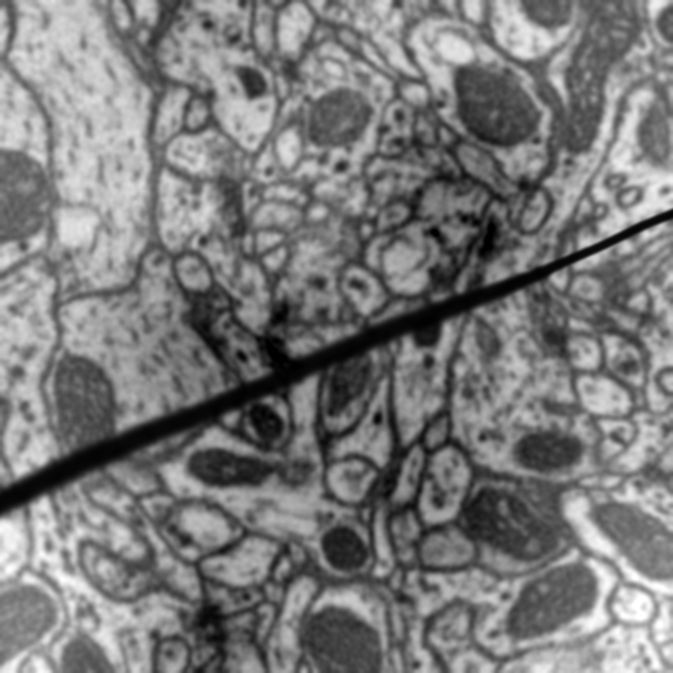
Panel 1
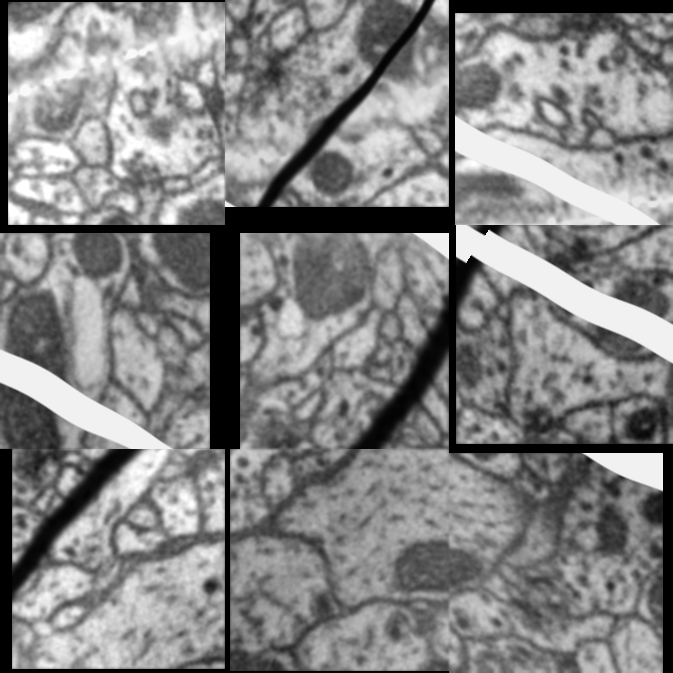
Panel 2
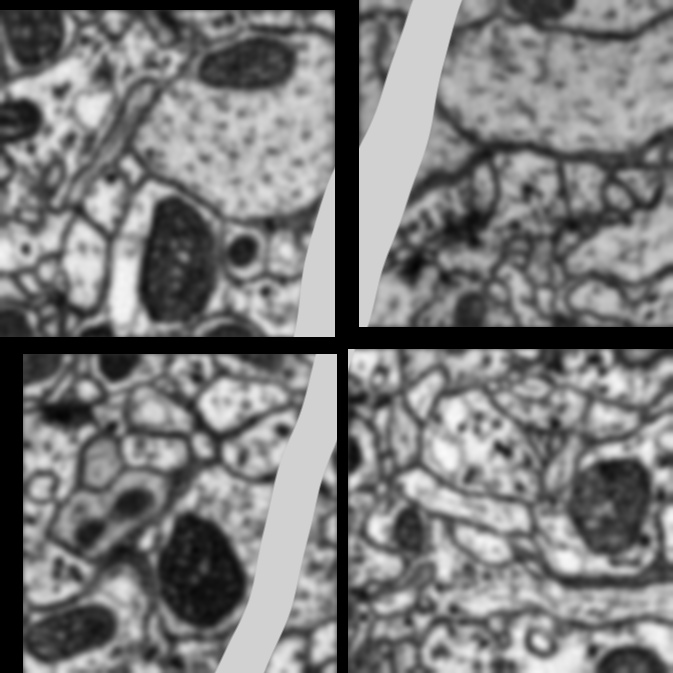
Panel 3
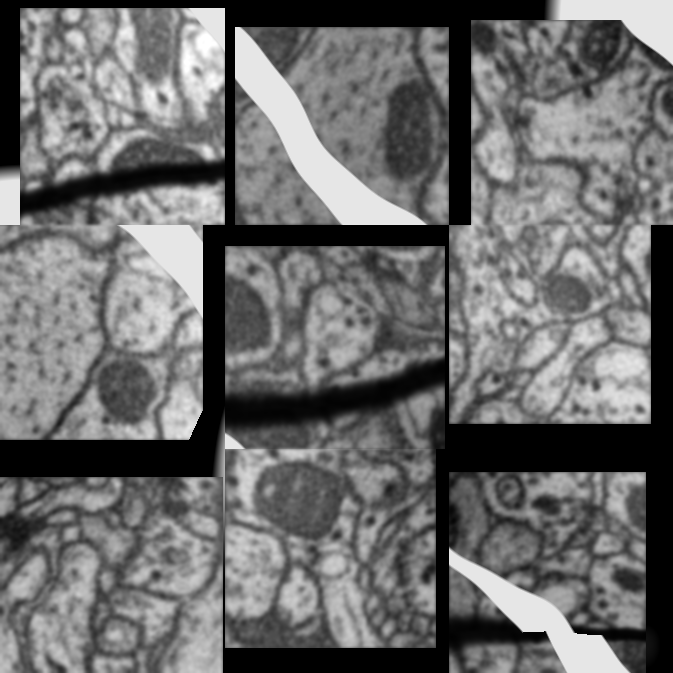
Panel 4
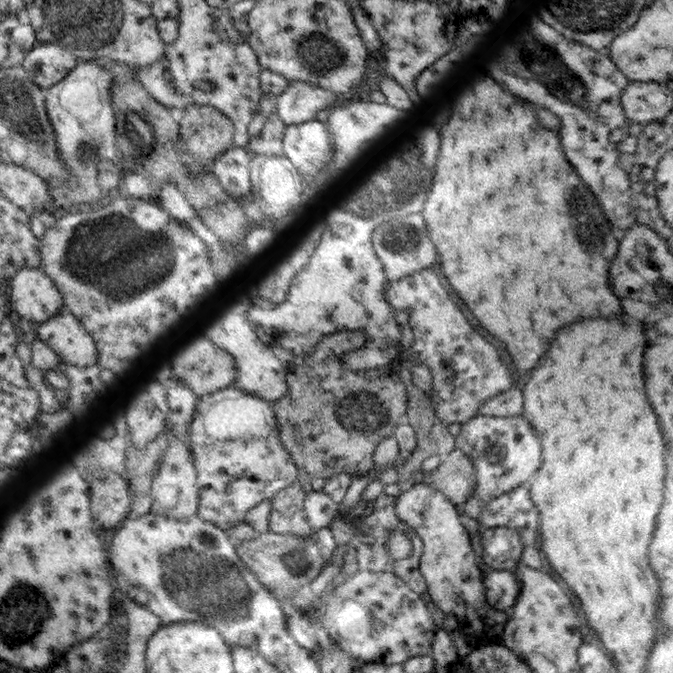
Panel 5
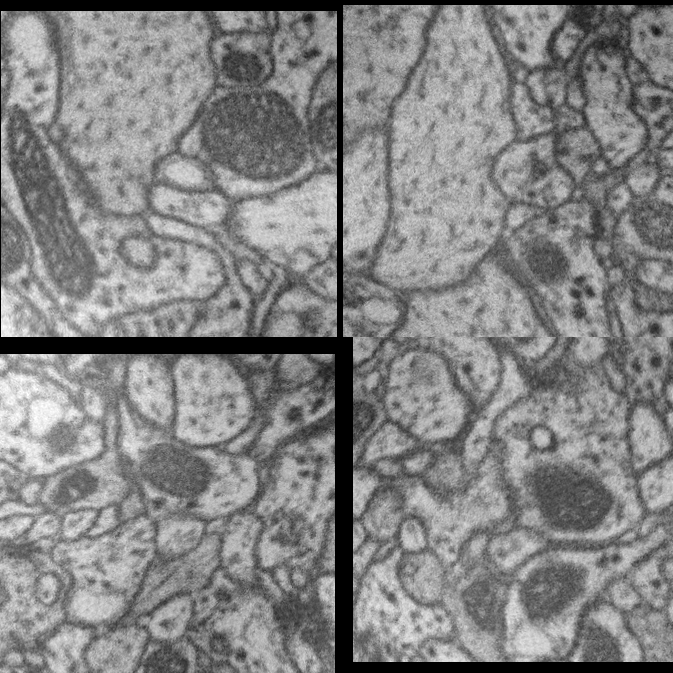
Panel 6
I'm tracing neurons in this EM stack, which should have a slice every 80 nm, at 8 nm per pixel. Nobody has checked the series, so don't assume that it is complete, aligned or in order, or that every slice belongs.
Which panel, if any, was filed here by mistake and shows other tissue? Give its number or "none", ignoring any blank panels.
none

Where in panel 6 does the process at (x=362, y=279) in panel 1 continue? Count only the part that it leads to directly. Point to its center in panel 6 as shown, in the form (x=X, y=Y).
(x=476, y=362)

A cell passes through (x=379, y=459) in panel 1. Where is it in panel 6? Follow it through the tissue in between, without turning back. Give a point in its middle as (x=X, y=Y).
(x=420, y=392)

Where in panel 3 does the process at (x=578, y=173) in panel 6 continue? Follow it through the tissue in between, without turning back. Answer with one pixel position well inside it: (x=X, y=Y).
(x=537, y=268)

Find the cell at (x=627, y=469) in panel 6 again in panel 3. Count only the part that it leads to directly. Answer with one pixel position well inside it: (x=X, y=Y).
(x=225, y=558)

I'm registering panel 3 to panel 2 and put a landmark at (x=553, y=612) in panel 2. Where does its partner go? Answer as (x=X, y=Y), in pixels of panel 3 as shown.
(x=151, y=33)

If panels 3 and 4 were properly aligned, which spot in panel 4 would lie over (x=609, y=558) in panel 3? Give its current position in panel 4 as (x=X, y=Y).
(x=249, y=478)

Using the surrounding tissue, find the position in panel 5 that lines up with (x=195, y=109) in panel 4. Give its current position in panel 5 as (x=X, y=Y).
(x=101, y=167)

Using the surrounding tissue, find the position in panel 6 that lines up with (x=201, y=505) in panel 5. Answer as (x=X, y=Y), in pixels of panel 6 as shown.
(x=157, y=535)

